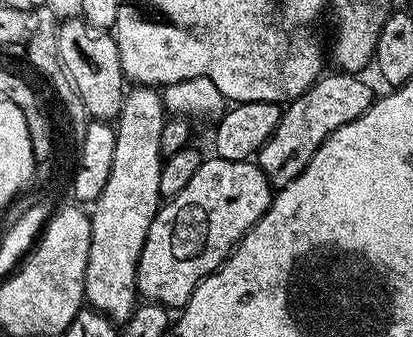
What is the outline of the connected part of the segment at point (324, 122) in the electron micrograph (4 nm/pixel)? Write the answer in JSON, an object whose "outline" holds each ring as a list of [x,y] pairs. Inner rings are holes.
{"outline":[[[356,73],[335,74],[325,74],[310,89],[306,89],[306,93],[291,100],[281,110],[274,133],[270,133],[270,137],[256,152],[254,161],[273,188],[279,189],[294,181],[294,177],[298,177],[298,173],[302,173],[302,169],[310,165],[314,153],[318,153],[318,149],[326,141],[326,137],[334,133],[334,129],[342,129],[342,125],[362,117],[362,113],[370,109],[374,101],[370,85],[366,85],[366,81],[362,81]]]}

